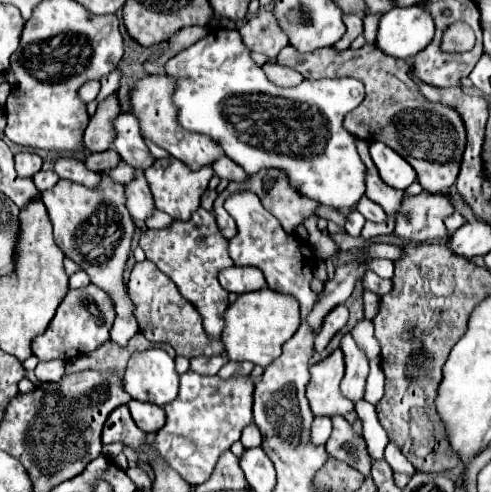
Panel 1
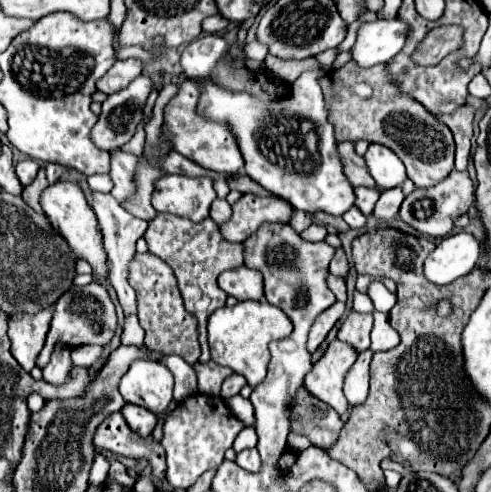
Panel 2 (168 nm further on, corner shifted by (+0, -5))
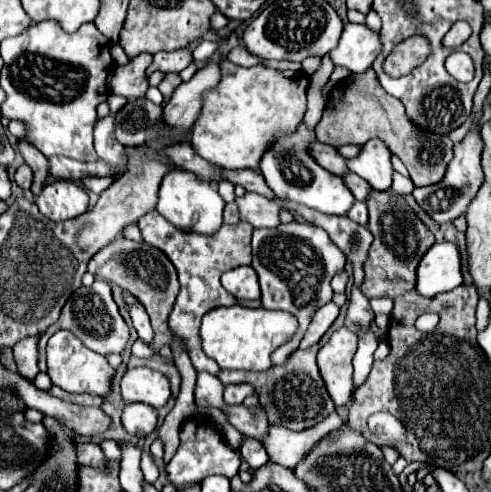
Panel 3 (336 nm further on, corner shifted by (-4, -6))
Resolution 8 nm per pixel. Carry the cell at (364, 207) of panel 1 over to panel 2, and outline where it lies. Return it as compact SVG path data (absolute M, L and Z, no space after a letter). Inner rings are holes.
M354 188L356 192L356 206L358 210L364 214L364 216L370 216L376 202L378 202L378 196L380 196L380 190L370 190L370 188Z

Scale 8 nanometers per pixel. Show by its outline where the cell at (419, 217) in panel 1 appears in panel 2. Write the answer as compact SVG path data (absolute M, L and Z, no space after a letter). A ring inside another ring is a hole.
M452 170L450 178L442 180L438 186L432 186L426 190L416 188L410 196L406 196L400 206L400 220L420 234L426 234L430 238L440 238L440 236L444 238L452 232L454 220L468 212L472 200L474 200L474 186L468 172Z

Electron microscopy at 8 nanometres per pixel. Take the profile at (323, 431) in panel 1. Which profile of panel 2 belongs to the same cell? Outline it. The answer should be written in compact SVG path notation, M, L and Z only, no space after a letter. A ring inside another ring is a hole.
M292 432L292 434L288 436L288 446L290 446L292 450L306 450L306 448L312 446L312 442L310 442L310 438L308 438L306 434L302 434L302 432Z

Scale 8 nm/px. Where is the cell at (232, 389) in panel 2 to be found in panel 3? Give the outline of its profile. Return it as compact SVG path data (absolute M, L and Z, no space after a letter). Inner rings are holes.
M242 383L242 385L228 385L226 391L224 391L224 399L226 399L226 403L230 403L230 405L242 403L248 395L254 395L254 387L248 385L248 383Z

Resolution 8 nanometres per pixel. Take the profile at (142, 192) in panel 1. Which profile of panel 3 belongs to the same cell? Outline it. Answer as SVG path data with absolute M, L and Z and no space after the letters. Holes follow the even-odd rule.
M114 113L108 117L102 117L94 125L94 149L100 159L104 159L110 165L122 167L124 165L124 149L118 139L114 139Z

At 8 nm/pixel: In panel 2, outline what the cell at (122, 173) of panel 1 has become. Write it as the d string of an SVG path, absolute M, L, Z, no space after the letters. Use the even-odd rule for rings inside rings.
M94 174L94 176L88 176L88 186L90 186L90 190L110 192L114 184L110 182L110 174Z

